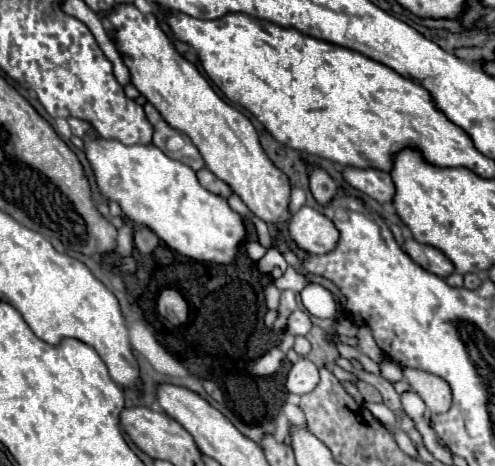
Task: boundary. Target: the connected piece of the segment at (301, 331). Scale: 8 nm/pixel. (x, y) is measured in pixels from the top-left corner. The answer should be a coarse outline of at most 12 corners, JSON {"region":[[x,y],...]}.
{"region":[[298,308],[286,332],[303,336],[310,331],[310,314]]}

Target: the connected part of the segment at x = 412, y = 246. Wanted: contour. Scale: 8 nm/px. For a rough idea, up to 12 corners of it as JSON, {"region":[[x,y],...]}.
{"region":[[404,242],[404,250],[416,264],[444,278],[454,264],[438,248]]}

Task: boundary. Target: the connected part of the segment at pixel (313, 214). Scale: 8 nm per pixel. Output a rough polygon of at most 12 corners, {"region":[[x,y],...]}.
{"region":[[302,206],[288,238],[306,254],[336,248],[340,232],[320,210]]}

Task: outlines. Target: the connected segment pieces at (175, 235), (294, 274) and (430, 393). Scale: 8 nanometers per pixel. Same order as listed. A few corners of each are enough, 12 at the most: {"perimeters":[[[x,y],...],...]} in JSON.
{"perimeters":[[[82,140],[100,194],[182,256],[246,236],[224,198],[154,144]],[[292,266],[276,280],[280,290],[304,290],[310,280]],[[406,368],[404,378],[428,412],[450,410],[452,390],[440,376]]]}

